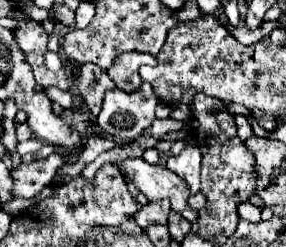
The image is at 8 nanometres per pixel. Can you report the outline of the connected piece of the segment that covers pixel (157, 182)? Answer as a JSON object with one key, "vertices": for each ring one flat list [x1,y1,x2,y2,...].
{"vertices":[[129,158,125,162,117,162,115,166,121,166,149,200,167,198,173,212,181,214,191,224,197,224,197,212,187,204,189,186,177,174,169,172,169,168,161,164,147,164,143,158]]}

